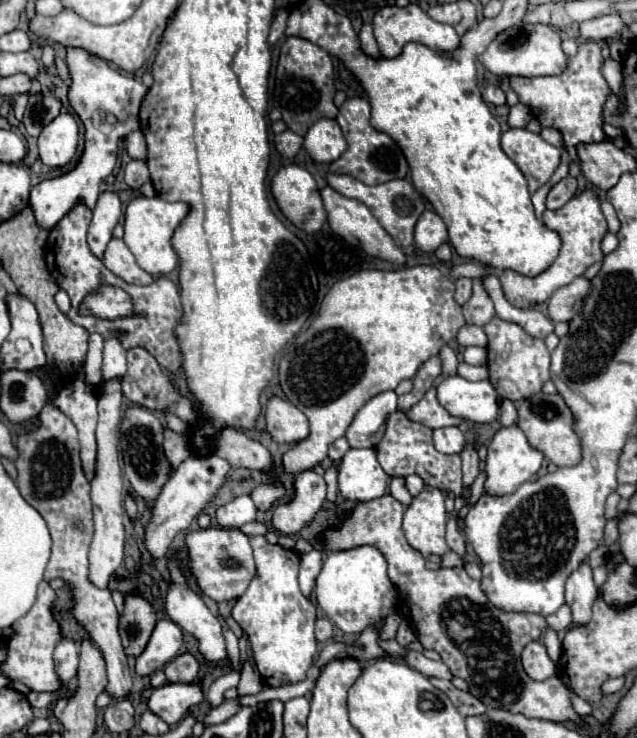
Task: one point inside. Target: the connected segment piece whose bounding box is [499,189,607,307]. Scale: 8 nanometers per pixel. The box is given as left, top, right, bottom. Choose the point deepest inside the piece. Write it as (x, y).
(580, 224)

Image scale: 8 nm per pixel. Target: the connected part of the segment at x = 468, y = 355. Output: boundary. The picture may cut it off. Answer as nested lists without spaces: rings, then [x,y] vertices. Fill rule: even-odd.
[[[467,347],[463,357],[467,365],[485,365],[487,363],[487,351],[483,347]]]

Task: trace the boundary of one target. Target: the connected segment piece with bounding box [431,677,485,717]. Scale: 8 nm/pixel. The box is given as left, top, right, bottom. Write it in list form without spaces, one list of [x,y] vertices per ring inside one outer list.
[[[431,677],[431,685],[433,685],[433,687],[439,687],[439,691],[443,691],[443,693],[455,703],[455,707],[459,709],[459,713],[461,713],[463,717],[483,715],[483,713],[485,713],[485,705],[483,705],[477,697],[473,697],[471,693],[465,693],[465,691],[455,689],[451,681]]]

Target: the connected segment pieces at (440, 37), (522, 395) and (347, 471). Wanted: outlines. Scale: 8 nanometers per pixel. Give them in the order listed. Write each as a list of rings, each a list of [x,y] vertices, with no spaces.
[[[407,5],[403,9],[399,9],[399,7],[383,7],[383,9],[379,9],[375,13],[375,17],[373,17],[373,33],[375,33],[375,39],[379,43],[379,53],[385,59],[399,57],[401,51],[403,51],[403,45],[409,43],[409,41],[427,45],[427,47],[431,47],[435,51],[443,51],[443,53],[459,49],[459,43],[461,43],[461,37],[455,33],[455,29],[451,25],[443,25],[443,23],[433,21],[417,5]]]
[[[493,317],[483,331],[487,333],[489,345],[489,381],[499,393],[501,399],[511,399],[511,401],[523,401],[529,399],[531,395],[537,395],[543,387],[543,383],[549,379],[549,365],[551,365],[551,353],[547,351],[545,343],[541,339],[535,339],[523,331],[517,323],[503,321],[499,317]]]
[[[349,449],[339,467],[339,491],[351,501],[371,501],[383,497],[389,475],[379,467],[375,449]]]

